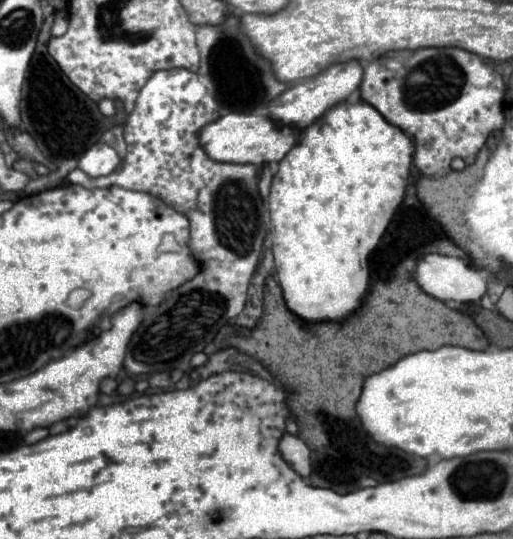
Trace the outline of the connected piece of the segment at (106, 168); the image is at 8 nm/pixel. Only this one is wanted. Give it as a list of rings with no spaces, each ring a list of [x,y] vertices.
[[[97,143],[91,145],[79,159],[79,167],[89,175],[89,177],[99,177],[99,175],[109,175],[115,171],[119,165],[119,155],[113,147],[107,143]]]

